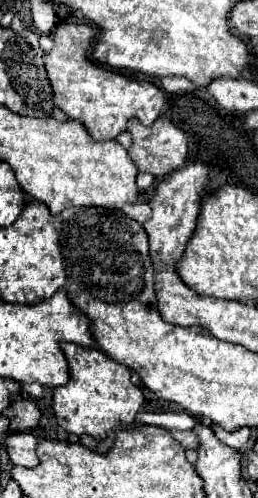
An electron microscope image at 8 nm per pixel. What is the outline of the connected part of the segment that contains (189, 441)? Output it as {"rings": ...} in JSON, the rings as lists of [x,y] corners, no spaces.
{"rings":[[[171,431],[171,435],[185,447],[185,449],[195,449],[197,447],[197,437],[191,431]]]}

